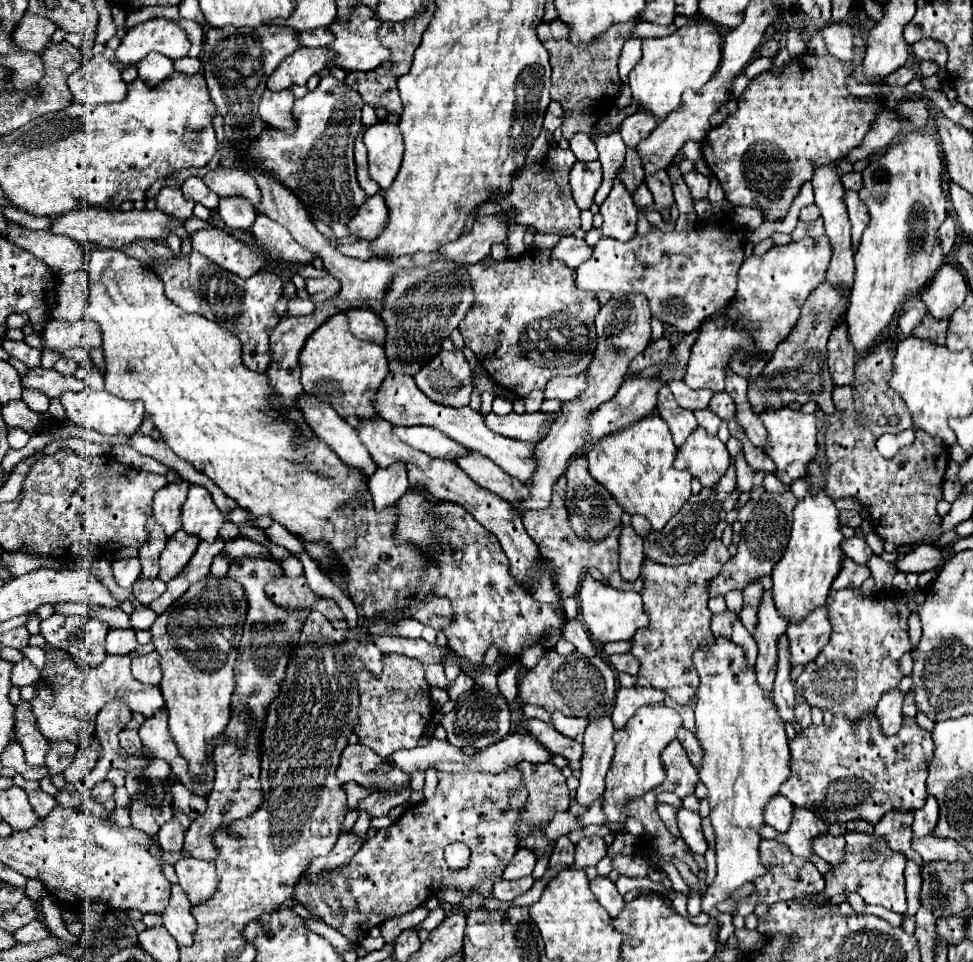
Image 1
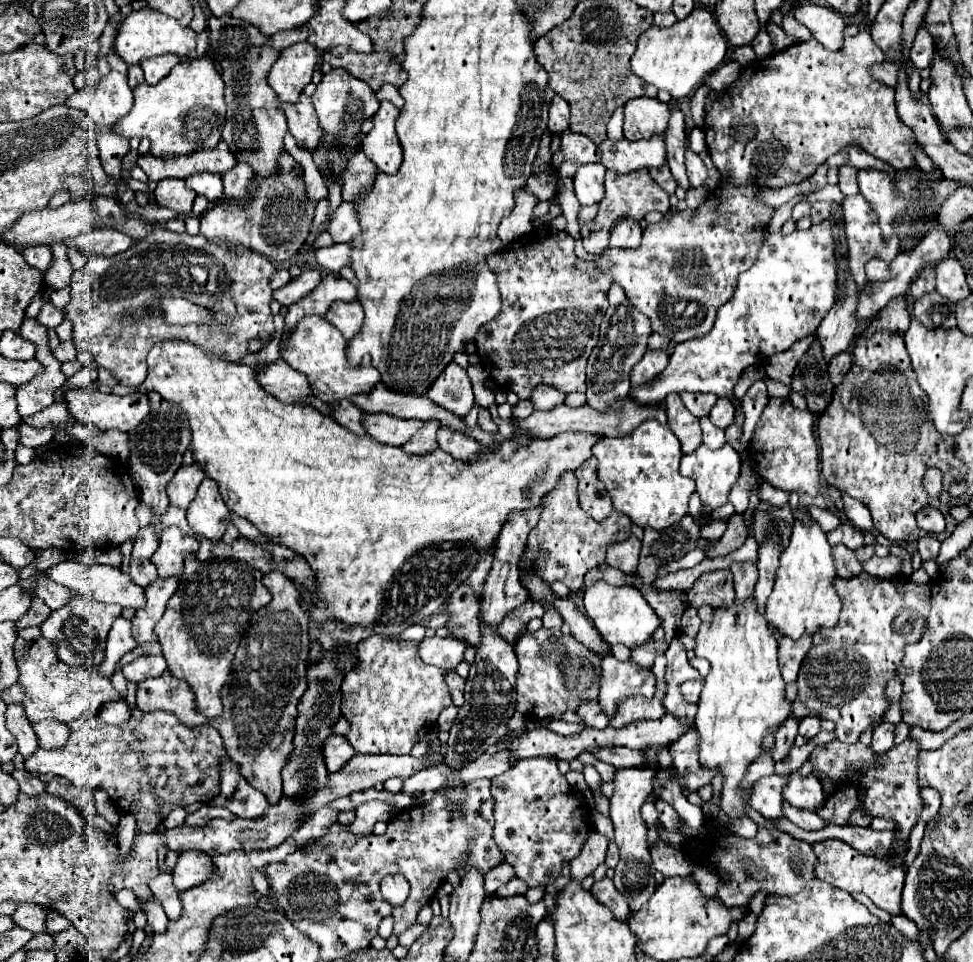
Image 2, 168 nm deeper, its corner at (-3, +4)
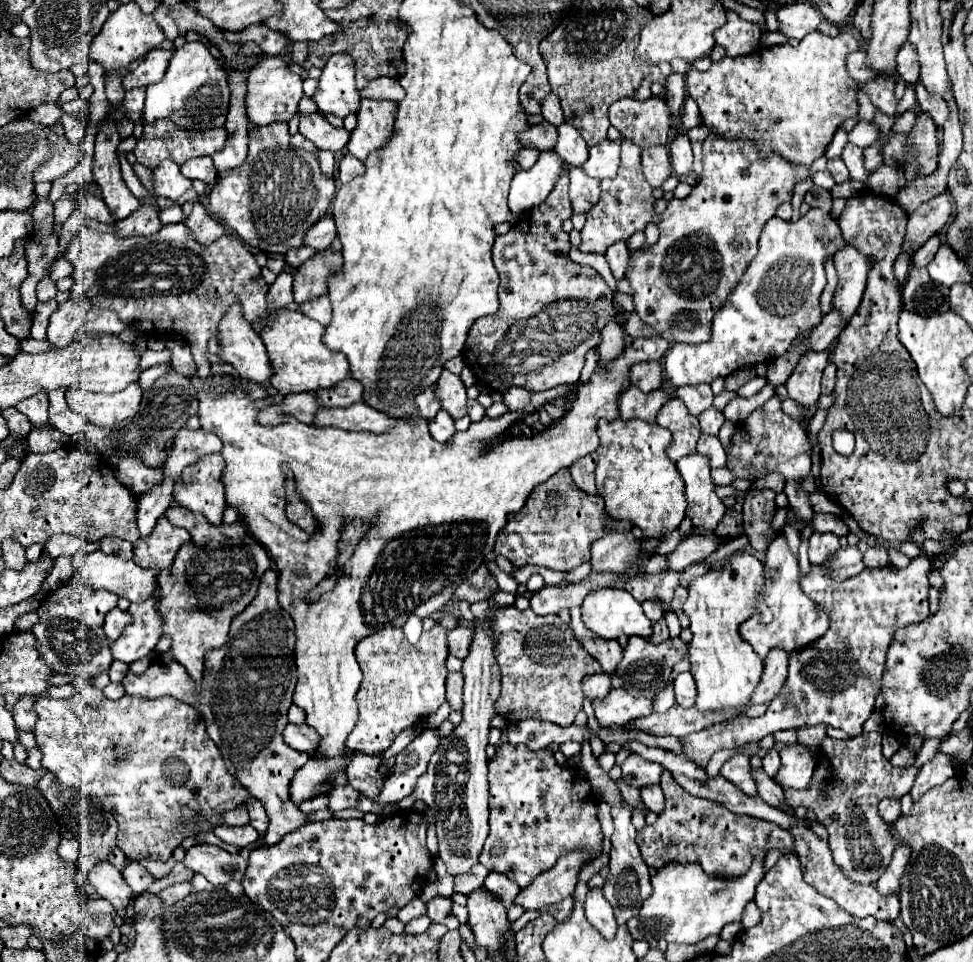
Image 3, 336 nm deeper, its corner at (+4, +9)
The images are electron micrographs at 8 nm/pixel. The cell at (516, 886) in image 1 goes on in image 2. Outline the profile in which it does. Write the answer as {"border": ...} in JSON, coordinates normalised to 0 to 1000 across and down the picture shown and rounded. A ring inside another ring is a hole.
{"border":[[[525,914],[517,922],[513,922],[513,926],[509,930],[513,930],[513,932],[525,932],[525,930],[540,930],[540,926],[542,926],[542,920],[535,914]]]}

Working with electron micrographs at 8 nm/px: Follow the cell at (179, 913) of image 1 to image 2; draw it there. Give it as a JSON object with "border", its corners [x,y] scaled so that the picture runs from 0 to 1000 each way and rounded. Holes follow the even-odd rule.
{"border":[[[165,907],[159,914],[153,916],[153,924],[157,928],[157,932],[165,939],[165,943],[170,945],[174,955],[184,955],[186,951],[186,935],[184,928],[178,920],[178,914],[174,907]]]}

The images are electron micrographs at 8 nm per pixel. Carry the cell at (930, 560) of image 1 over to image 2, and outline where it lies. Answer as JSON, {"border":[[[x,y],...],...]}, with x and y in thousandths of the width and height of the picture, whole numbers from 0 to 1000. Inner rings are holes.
{"border":[[[912,577],[912,579],[895,579],[891,583],[887,583],[887,594],[891,594],[893,598],[897,600],[903,600],[903,602],[916,602],[924,596],[924,589],[926,589],[926,581],[924,579],[918,579],[918,577]]]}

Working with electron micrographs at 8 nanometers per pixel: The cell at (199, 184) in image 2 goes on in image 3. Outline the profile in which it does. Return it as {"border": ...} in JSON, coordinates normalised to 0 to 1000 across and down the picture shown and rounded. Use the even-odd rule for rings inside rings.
{"border":[[[199,164],[185,173],[185,179],[195,187],[208,187],[212,193],[218,193],[224,185],[222,175],[218,173],[218,164]]]}

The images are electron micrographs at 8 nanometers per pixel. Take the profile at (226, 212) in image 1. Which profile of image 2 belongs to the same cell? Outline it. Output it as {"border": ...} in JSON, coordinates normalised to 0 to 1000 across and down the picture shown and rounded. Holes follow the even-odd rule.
{"border":[[[244,167],[244,172],[235,178],[231,178],[227,182],[229,186],[229,194],[231,194],[231,201],[237,205],[237,207],[244,207],[244,209],[252,209],[256,196],[258,196],[258,190],[260,190],[260,178],[254,169],[250,167]]]}

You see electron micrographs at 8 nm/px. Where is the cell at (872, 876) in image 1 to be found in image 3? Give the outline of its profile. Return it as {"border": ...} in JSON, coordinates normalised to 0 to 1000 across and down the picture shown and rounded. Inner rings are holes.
{"border":[[[820,857],[812,863],[812,867],[816,869],[816,884],[820,886],[822,898],[824,898],[824,906],[826,906],[826,915],[832,917],[835,921],[839,921],[839,925],[851,933],[855,933],[863,944],[867,944],[869,948],[878,950],[880,954],[890,954],[890,952],[898,952],[900,956],[913,956],[917,958],[919,954],[923,954],[925,948],[925,938],[923,938],[923,929],[913,929],[906,931],[900,921],[884,921],[882,917],[876,917],[867,904],[863,904],[863,900],[859,900],[857,892],[855,892],[855,884],[851,884],[851,875],[845,873],[843,869],[839,869],[830,859]]]}

